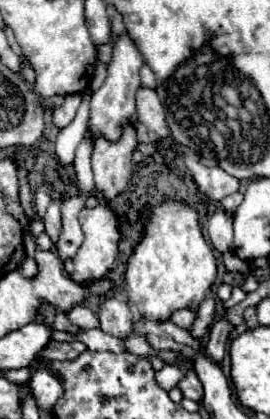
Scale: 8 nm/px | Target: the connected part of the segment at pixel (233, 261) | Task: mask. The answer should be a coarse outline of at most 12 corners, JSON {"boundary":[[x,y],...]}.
{"boundary":[[234,253],[224,254],[224,265],[230,272],[244,274],[249,263]]}

